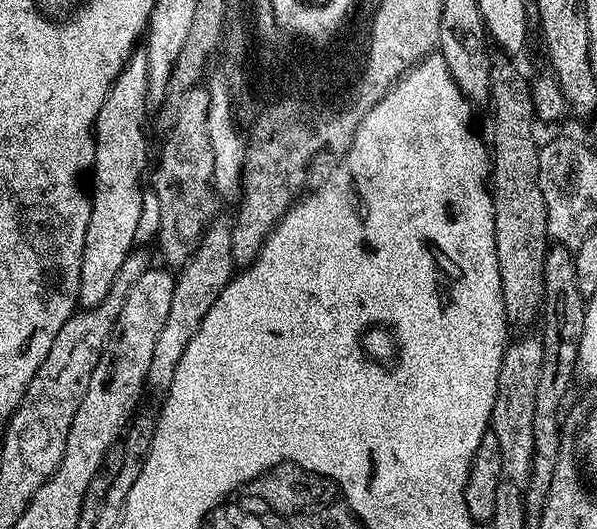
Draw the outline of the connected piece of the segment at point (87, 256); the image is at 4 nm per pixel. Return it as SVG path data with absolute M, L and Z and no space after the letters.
M143 52L132 53L131 58L125 64L125 68L117 76L115 83L109 88L108 95L105 96L105 102L97 107L95 114L95 187L93 188L93 216L89 219L89 228L85 232L85 248L83 249L83 259L81 260L81 284L79 285L79 306L86 308L101 304L105 296L109 296L109 287L112 286L117 271L121 269L121 264L131 255L133 247L136 245L135 233L139 230L139 221L143 218L143 169L147 166L147 134L143 131L143 121L147 118L147 106L149 107L149 69L146 64L146 56Z

